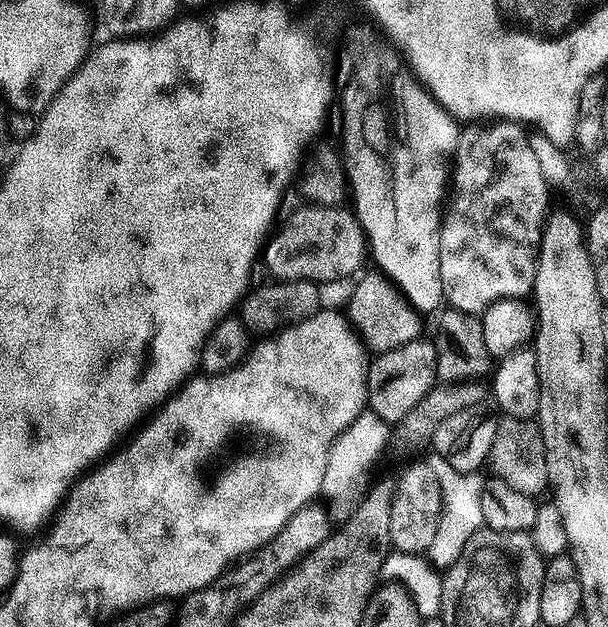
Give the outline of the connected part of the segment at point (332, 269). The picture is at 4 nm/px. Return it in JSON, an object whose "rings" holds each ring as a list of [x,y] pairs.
{"rings":[[[305,204],[302,210],[297,211],[287,222],[285,228],[276,236],[272,237],[271,246],[273,242],[273,278],[282,282],[315,282],[323,283],[327,280],[339,280],[340,278],[353,278],[357,273],[356,270],[364,264],[365,258],[367,262],[367,243],[365,241],[365,233],[359,224],[356,213],[352,209],[342,208],[339,206],[314,206],[312,204]]]}

